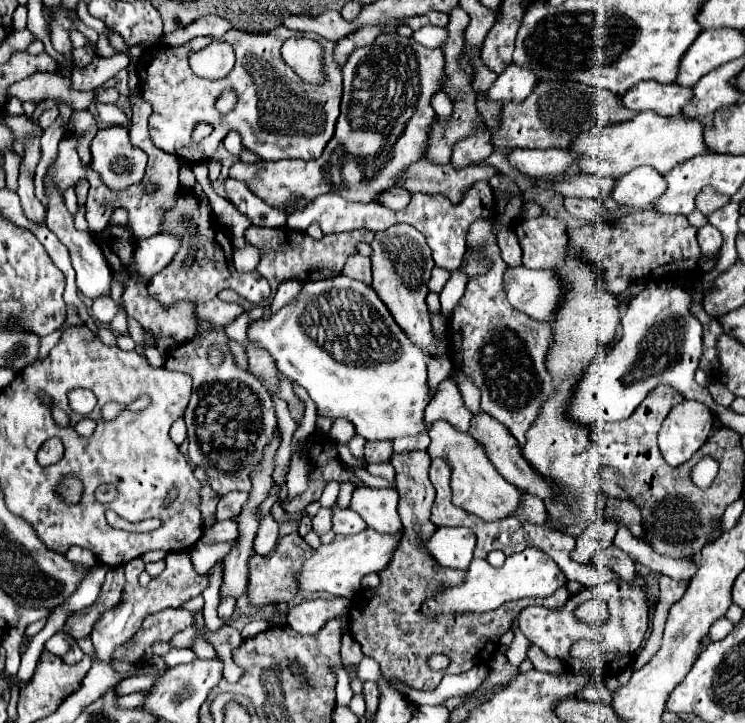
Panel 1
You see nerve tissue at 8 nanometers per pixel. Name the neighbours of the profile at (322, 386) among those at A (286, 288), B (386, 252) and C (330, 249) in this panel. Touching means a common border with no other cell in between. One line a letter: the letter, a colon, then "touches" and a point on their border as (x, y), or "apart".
A: touches (286, 304)
B: touches (397, 323)
C: touches (322, 278)

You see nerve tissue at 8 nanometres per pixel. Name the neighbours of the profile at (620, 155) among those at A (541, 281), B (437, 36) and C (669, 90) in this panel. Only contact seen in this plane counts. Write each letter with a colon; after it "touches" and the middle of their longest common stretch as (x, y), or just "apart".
A: apart
B: apart
C: touches (658, 113)

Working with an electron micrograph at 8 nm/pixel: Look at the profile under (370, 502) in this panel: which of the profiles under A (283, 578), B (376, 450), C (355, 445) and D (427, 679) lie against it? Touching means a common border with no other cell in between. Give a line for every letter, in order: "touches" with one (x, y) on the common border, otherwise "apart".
A: apart
B: apart
C: apart
D: touches (397, 507)

